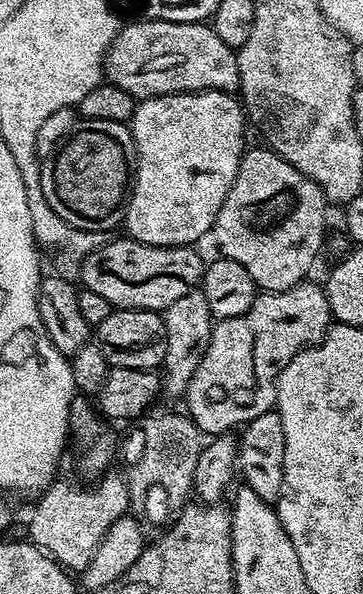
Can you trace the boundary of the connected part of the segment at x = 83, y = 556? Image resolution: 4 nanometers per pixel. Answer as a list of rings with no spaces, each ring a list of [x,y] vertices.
[[[103,474],[94,482],[77,482],[81,484],[70,484],[63,478],[57,478],[36,499],[39,501],[27,524],[30,543],[52,556],[72,574],[83,573],[109,526],[113,526],[117,518],[128,515],[130,508],[127,507],[133,504],[124,477],[111,475]]]

